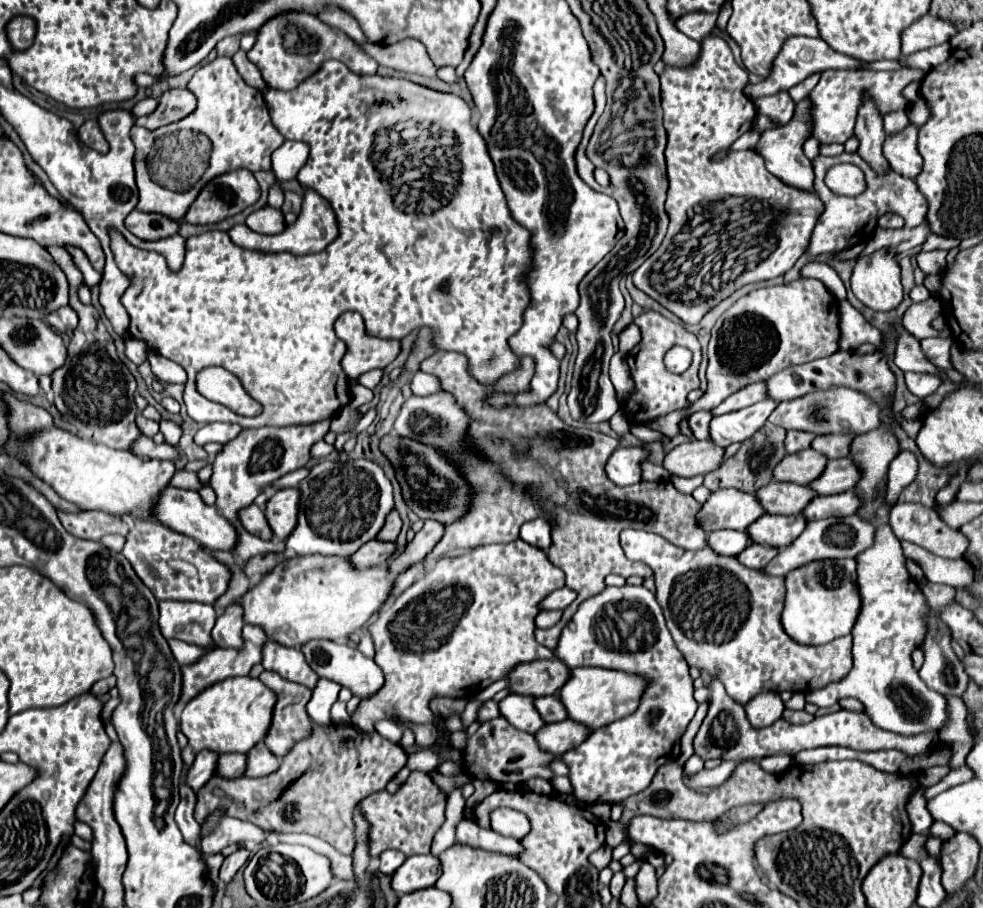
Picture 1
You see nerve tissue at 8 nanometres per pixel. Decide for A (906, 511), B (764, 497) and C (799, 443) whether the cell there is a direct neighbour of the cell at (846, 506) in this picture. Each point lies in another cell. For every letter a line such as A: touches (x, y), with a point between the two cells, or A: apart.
A: apart
B: touches (808, 503)
C: apart

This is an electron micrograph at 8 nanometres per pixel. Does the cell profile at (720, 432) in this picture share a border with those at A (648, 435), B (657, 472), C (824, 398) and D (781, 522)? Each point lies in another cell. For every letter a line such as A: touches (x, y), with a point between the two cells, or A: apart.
A: apart
B: apart
C: touches (772, 411)
D: apart

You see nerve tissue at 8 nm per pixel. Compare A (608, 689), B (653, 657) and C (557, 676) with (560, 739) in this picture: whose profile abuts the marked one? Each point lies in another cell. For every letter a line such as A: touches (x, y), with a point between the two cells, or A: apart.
A: touches (579, 722)
B: touches (577, 746)
C: apart

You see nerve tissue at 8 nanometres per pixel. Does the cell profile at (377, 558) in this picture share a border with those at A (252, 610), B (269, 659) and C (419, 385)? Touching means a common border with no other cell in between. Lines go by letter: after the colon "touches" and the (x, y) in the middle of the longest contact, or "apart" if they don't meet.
A: touches (363, 568)
B: apart
C: apart

